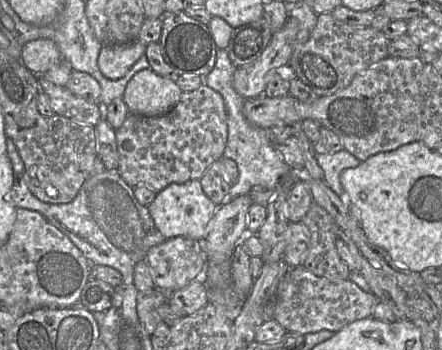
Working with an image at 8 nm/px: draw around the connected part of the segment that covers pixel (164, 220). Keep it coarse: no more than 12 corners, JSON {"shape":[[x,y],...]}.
{"shape":[[200,180],[172,183],[148,207],[166,238],[203,241],[218,206]]}

